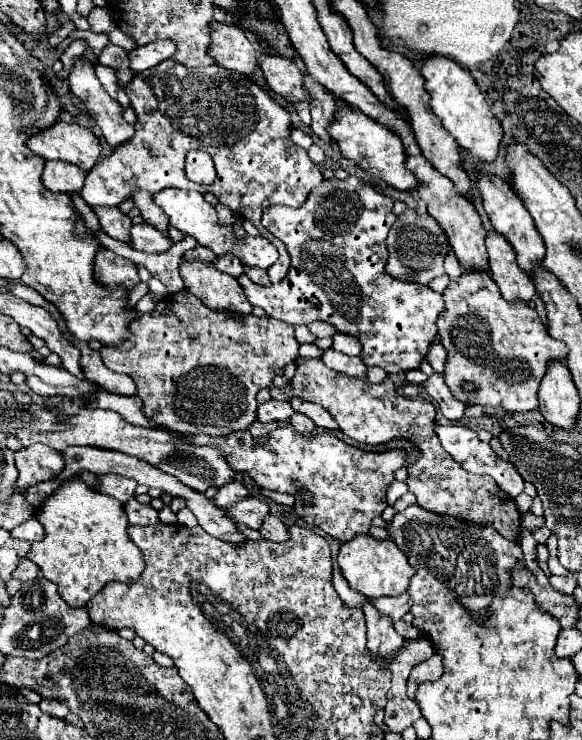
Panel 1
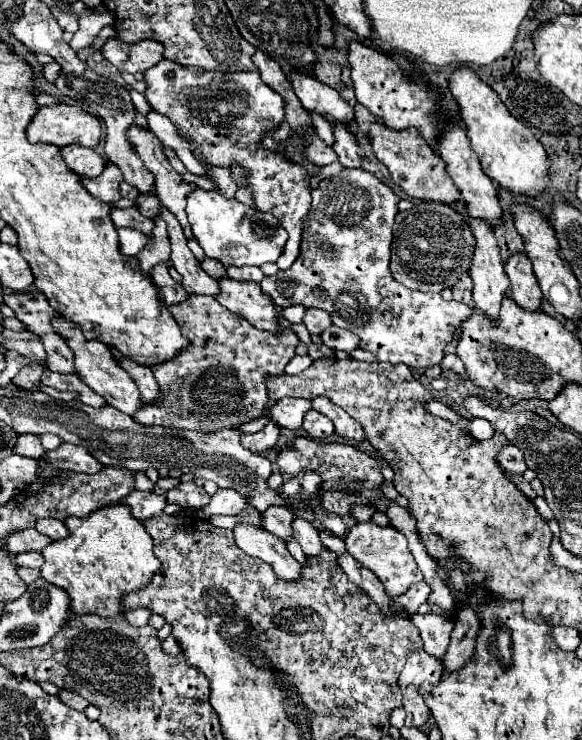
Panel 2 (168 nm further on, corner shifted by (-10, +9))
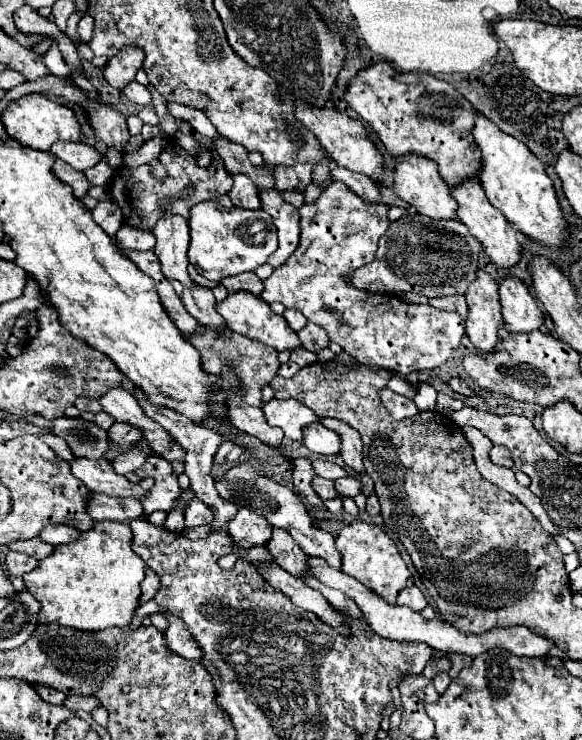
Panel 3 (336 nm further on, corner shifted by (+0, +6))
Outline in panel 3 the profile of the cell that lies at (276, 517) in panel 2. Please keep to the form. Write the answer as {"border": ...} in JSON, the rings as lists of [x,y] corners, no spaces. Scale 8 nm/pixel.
{"border":[[[273,529],[273,537],[267,543],[269,553],[275,557],[275,563],[285,569],[287,573],[305,579],[309,575],[309,561],[307,555],[299,549],[293,537],[285,529]]]}

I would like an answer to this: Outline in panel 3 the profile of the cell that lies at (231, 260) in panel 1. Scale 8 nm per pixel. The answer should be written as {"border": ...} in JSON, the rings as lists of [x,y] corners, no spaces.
{"border":[[[249,271],[249,273],[239,273],[239,275],[233,275],[233,277],[225,277],[225,279],[221,281],[221,285],[225,285],[225,289],[227,289],[229,293],[249,291],[249,293],[253,293],[255,297],[259,297],[261,291],[263,291],[263,281],[261,281],[253,271]]]}

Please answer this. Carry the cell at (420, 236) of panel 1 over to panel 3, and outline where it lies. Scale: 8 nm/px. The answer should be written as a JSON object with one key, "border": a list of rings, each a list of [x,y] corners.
{"border":[[[411,215],[403,217],[389,225],[387,233],[379,239],[379,251],[373,263],[355,269],[349,275],[349,283],[357,289],[365,289],[369,293],[421,293],[425,297],[441,297],[441,295],[463,295],[469,283],[477,277],[479,269],[479,253],[483,245],[469,233],[469,229],[461,221],[433,221],[429,217]]]}

